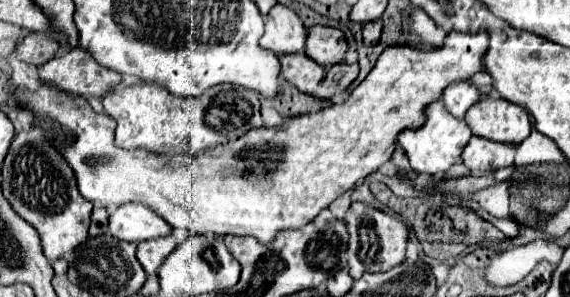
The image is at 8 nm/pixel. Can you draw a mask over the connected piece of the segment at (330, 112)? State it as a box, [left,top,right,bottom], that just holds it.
[21,33,487,243]

